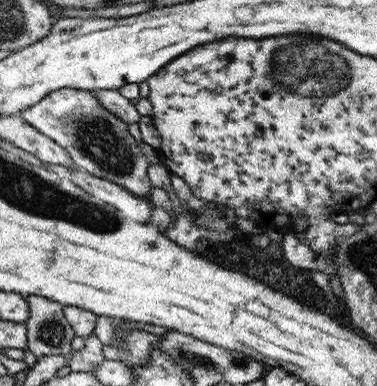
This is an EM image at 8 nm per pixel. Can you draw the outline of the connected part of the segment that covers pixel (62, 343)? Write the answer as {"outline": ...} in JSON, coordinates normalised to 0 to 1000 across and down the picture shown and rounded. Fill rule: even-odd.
{"outline":[[[72,767],[77,816],[69,850],[72,904],[98,927],[125,920],[183,920],[191,909],[191,850],[167,819],[164,790],[122,769]]]}

